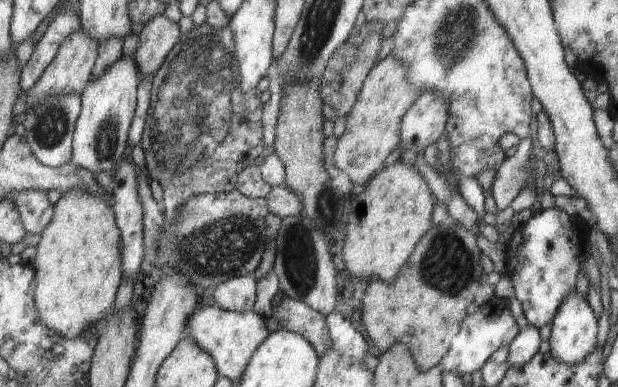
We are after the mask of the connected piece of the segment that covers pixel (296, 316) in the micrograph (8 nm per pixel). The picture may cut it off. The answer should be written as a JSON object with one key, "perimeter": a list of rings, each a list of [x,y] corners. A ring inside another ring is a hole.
{"perimeter":[[[283,295],[281,304],[275,308],[272,316],[283,329],[299,334],[310,342],[319,359],[331,350],[333,344],[329,338],[325,317],[303,301]]]}

